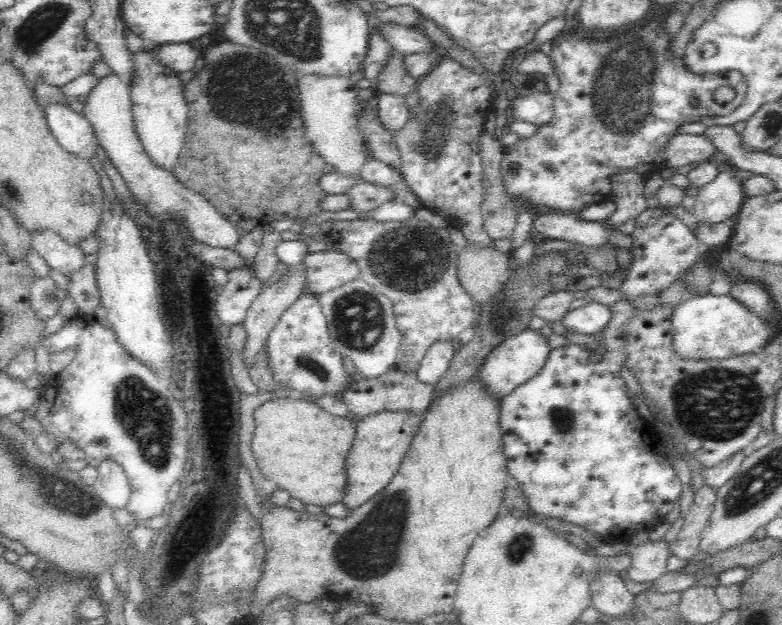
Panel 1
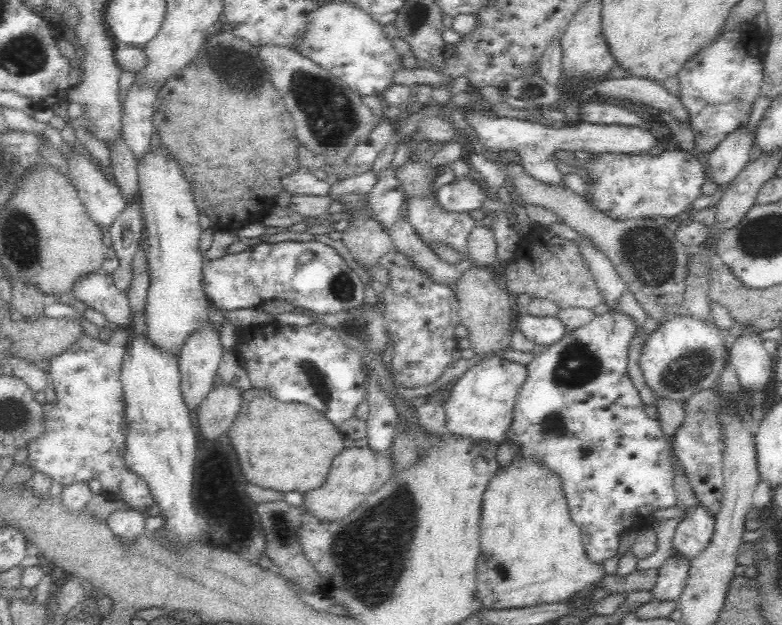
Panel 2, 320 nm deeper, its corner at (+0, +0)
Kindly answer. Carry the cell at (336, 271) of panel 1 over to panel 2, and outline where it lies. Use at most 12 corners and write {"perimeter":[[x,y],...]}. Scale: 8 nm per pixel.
{"perimeter":[[320,241],[258,243],[203,259],[220,310],[282,299],[314,313],[366,285]]}

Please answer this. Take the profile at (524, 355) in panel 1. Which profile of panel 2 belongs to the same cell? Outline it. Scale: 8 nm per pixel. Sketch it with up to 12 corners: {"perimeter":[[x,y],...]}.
{"perimeter":[[486,356],[446,395],[448,431],[504,442],[528,365]]}

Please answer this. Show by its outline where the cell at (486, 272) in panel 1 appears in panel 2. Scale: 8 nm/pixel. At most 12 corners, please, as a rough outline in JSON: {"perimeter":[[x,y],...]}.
{"perimeter":[[486,266],[454,282],[475,354],[510,348],[514,295]]}

